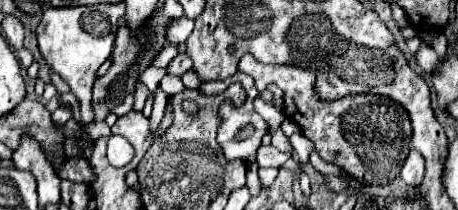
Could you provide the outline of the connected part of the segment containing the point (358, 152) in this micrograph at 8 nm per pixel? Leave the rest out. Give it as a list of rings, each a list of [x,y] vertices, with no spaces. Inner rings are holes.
[[[242,56],[242,60],[238,62],[238,70],[254,78],[260,93],[271,83],[284,92],[286,118],[290,116],[300,126],[302,134],[314,142],[316,152],[324,162],[338,164],[362,184],[382,186],[398,176],[408,156],[412,136],[410,118],[400,104],[376,94],[356,94],[340,98],[336,102],[322,102],[310,88],[314,72],[296,66],[260,64],[252,56]]]

